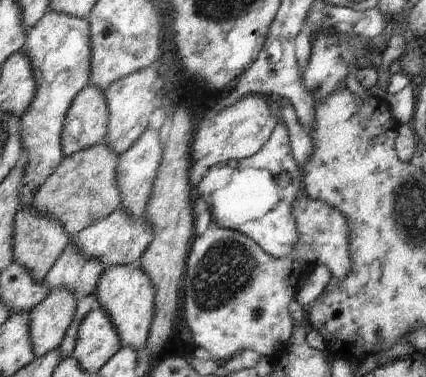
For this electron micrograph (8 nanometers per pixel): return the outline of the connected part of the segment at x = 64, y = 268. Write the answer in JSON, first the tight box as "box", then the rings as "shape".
{"box":[44,243,107,358],"shape":[[[71,243],[63,250],[63,253],[57,258],[49,273],[45,276],[44,284],[49,287],[66,287],[76,296],[76,314],[71,326],[66,331],[65,339],[59,347],[62,358],[71,357],[73,350],[77,345],[78,329],[85,316],[97,307],[100,307],[99,300],[96,294],[98,283],[100,282],[103,272],[106,270],[107,264],[100,259],[94,257],[86,257],[80,249],[76,249],[76,245]]]}

